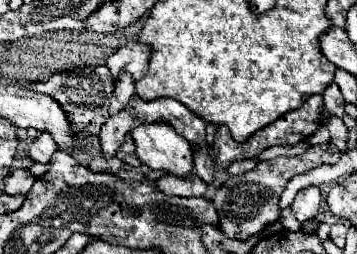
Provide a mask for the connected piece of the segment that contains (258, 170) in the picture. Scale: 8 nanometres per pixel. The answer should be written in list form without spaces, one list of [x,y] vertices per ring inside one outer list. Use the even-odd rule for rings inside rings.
[[[319,144],[319,146],[309,146],[301,156],[279,156],[275,160],[259,162],[253,170],[229,178],[213,196],[213,204],[219,212],[219,228],[225,232],[227,238],[247,238],[259,230],[263,230],[267,224],[279,220],[281,212],[279,210],[279,196],[287,182],[295,174],[303,174],[311,168],[317,168],[319,164],[335,164],[341,158],[341,152],[337,150],[335,144]]]

